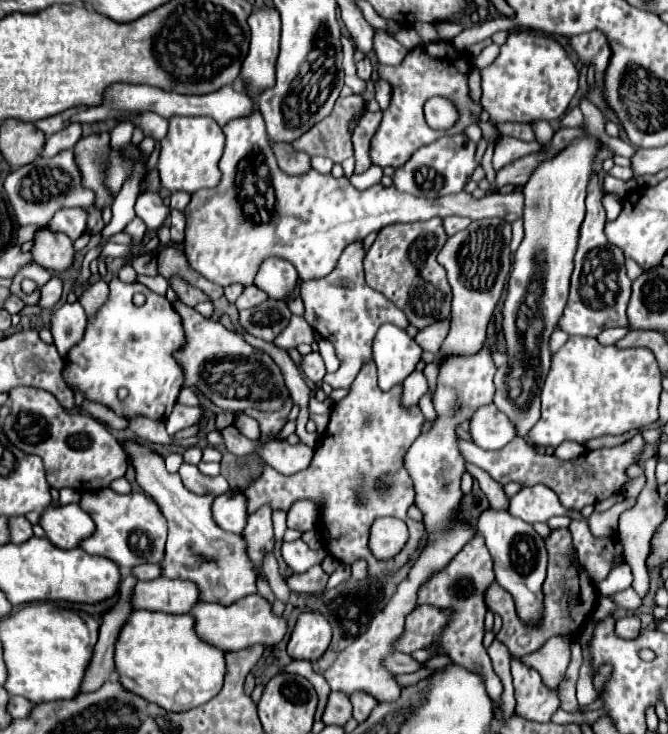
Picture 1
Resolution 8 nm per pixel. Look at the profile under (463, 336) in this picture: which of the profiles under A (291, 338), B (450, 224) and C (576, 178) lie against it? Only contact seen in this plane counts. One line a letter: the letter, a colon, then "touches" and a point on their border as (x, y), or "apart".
A: apart
B: touches (459, 230)
C: touches (509, 274)

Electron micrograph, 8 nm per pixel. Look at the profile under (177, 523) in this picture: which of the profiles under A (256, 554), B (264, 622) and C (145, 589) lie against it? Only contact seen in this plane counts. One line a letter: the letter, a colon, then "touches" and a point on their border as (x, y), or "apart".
A: touches (246, 551)
B: touches (227, 604)
C: touches (186, 580)

